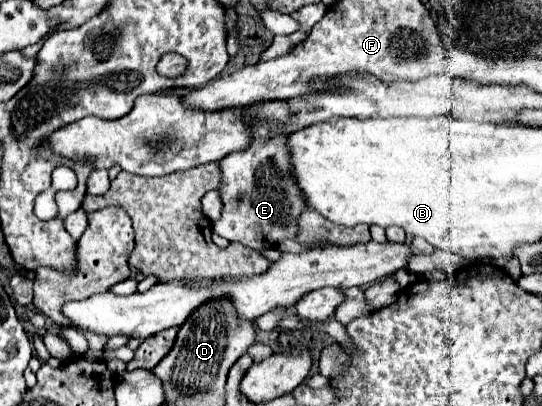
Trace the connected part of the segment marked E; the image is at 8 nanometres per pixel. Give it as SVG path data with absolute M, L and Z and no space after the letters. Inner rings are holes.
M260 124L260 128L256 128L256 136L252 136L252 148L248 148L248 152L232 152L232 156L224 156L224 160L220 160L222 184L218 190L222 194L224 210L222 218L212 224L214 234L256 250L268 250L280 240L296 238L296 210L306 210L308 204L304 204L300 188L296 188L296 180L292 180L288 146L284 144L288 136L288 132L272 136L268 124ZM240 192L244 192L244 200L236 200Z

